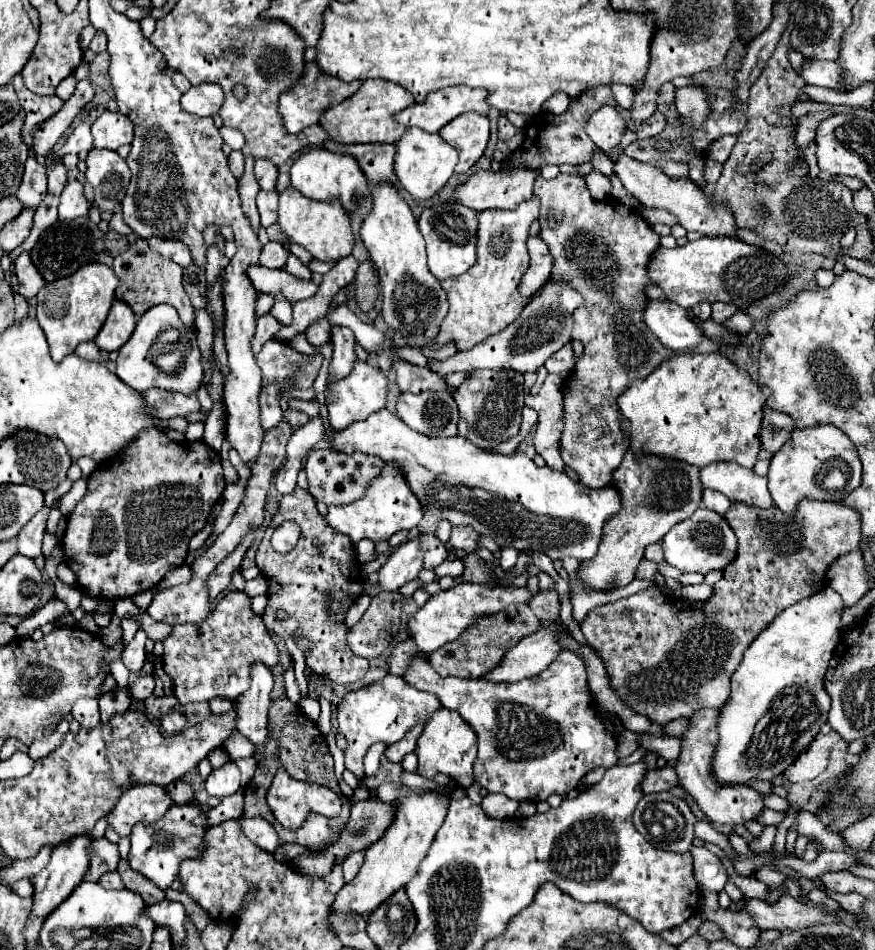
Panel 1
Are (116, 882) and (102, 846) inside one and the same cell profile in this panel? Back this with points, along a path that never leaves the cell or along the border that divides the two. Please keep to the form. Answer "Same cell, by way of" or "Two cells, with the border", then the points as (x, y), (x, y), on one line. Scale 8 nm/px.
Two cells, with the border (98, 882), (98, 879), (101, 879), (102, 875), (117, 870)

